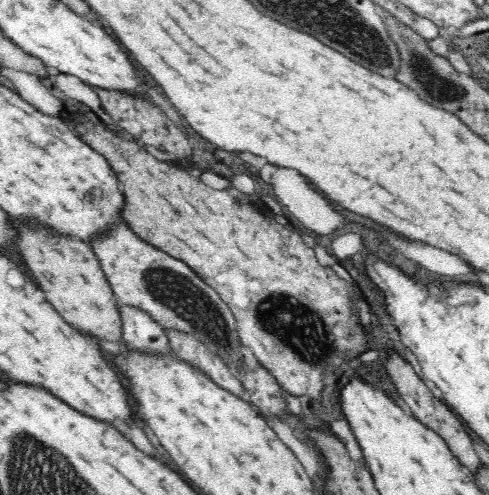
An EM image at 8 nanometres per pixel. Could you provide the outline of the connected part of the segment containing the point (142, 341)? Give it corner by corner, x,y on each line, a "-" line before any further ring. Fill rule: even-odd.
120,304
122,334
132,349
140,351
168,351
171,349
168,335
160,324
154,322
147,312

